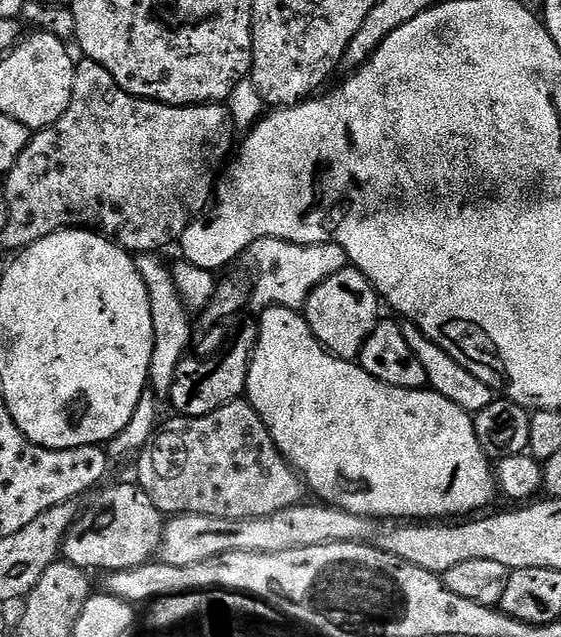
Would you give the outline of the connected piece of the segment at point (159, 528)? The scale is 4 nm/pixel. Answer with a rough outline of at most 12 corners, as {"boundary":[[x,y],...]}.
{"boundary":[[134,481],[96,489],[63,538],[88,572],[144,566],[165,515]]}

